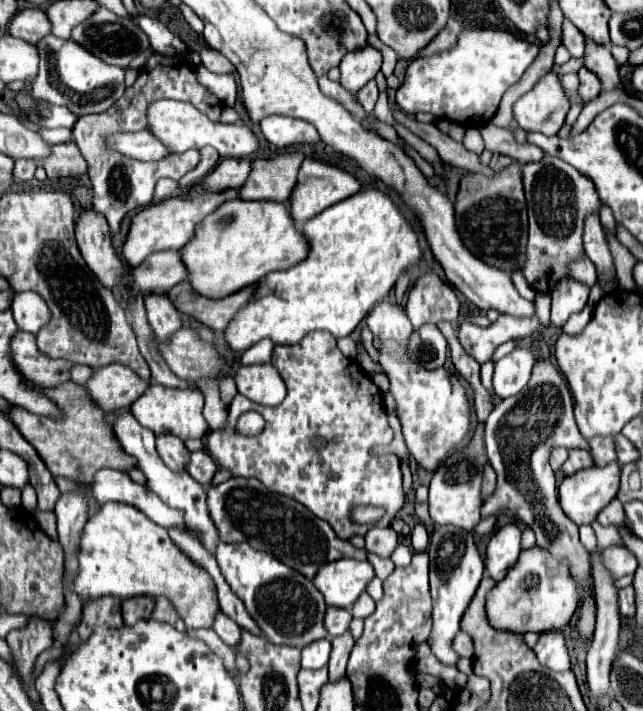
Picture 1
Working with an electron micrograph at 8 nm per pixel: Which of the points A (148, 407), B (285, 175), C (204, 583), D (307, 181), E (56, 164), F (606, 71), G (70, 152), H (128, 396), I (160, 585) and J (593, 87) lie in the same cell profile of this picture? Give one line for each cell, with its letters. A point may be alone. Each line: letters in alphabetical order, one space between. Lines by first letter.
A
B
C I
D
E G
F
H
J

